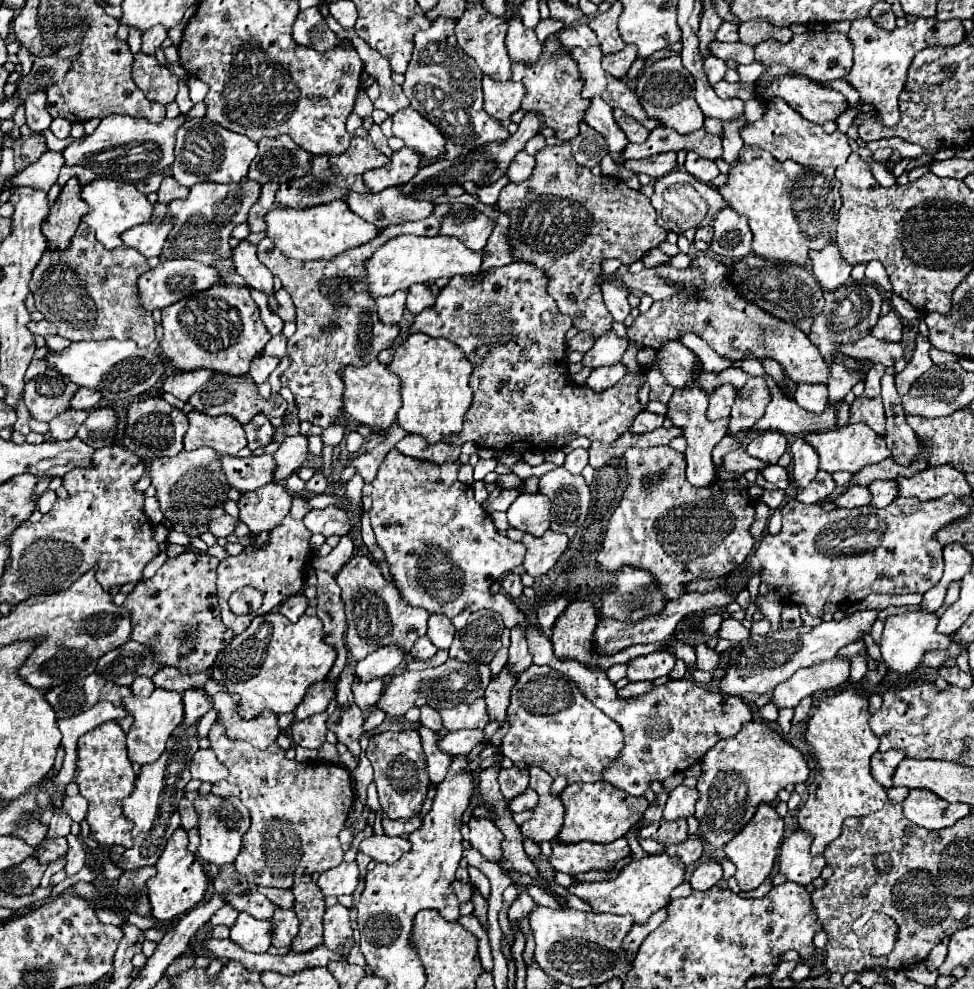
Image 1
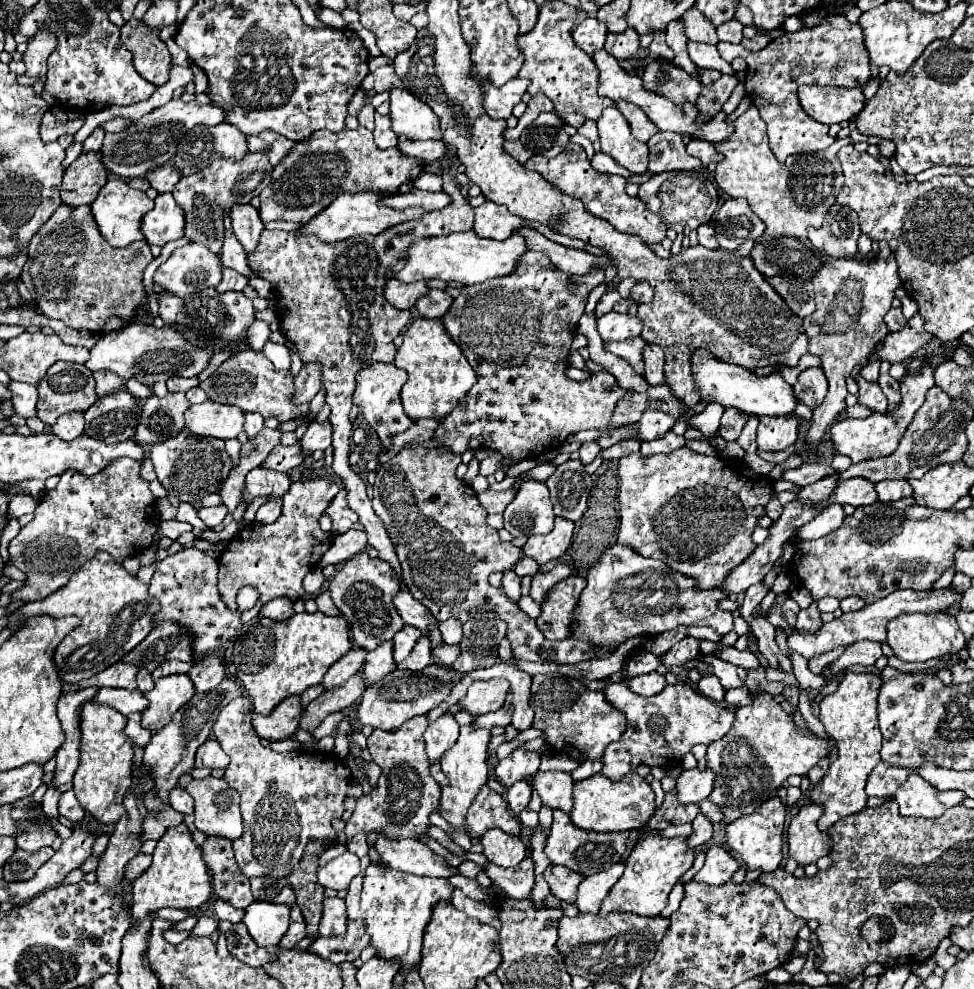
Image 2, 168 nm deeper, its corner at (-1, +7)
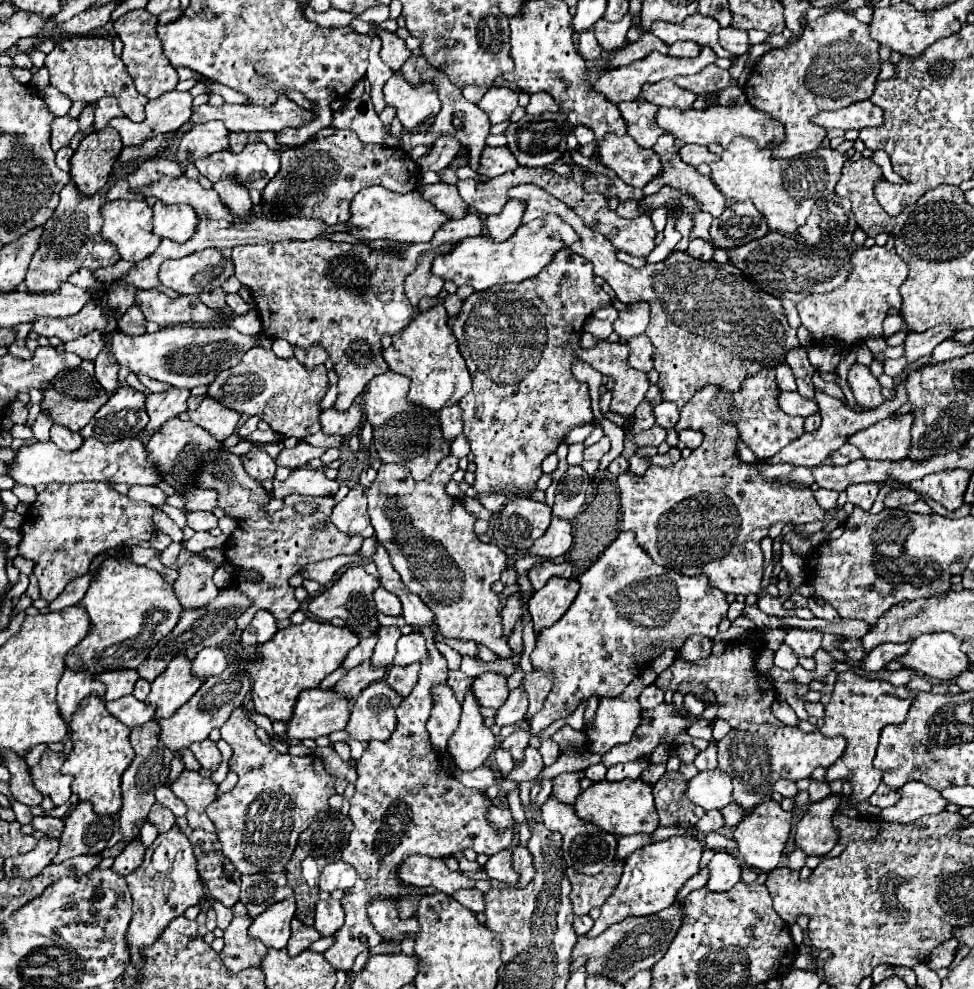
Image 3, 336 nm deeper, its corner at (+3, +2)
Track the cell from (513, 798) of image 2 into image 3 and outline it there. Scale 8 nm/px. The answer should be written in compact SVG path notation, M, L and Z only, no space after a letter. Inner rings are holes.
M492 806L492 808L488 810L488 820L490 820L496 828L500 828L500 830L504 830L504 828L508 828L508 826L514 824L514 818L512 818L510 808L498 808L498 806Z

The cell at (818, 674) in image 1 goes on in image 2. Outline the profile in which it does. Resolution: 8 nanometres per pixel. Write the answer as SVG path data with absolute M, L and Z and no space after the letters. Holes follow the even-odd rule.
M856 641L846 647L842 657L836 659L830 665L830 669L832 669L832 675L840 675L852 663L874 665L878 661L878 657L882 657L882 649L880 649L878 641Z

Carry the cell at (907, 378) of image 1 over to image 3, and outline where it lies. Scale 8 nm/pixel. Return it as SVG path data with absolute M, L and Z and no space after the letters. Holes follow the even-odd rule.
M912 414L884 418L870 428L848 436L846 442L856 446L868 460L898 462L908 456L912 420Z

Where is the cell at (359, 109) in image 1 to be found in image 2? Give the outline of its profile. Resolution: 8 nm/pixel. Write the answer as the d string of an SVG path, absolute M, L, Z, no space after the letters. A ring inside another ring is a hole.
M376 113L376 129L374 129L374 141L380 149L390 149L398 145L398 135L392 131L392 119L390 115L378 115Z

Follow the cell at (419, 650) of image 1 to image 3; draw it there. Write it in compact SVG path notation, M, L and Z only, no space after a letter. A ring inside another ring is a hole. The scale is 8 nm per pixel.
M414 662L414 664L408 664L408 666L392 666L386 674L386 682L398 694L408 696L418 682L418 670L420 670L420 662Z

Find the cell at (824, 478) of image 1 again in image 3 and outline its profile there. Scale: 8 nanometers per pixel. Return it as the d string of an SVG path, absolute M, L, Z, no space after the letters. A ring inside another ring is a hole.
M820 488L820 490L816 490L814 492L814 496L816 496L816 502L824 508L824 510L828 510L828 508L832 508L834 504L836 504L836 498L838 498L838 492L834 492L834 490L824 490L824 488Z

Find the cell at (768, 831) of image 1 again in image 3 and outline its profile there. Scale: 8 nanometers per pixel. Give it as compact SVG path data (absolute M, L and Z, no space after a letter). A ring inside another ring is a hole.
M768 800L756 806L752 812L744 816L744 820L734 828L734 840L738 844L738 854L744 860L746 866L756 868L760 872L770 872L778 866L784 844L790 836L790 826L792 826L792 814L784 812L778 802Z

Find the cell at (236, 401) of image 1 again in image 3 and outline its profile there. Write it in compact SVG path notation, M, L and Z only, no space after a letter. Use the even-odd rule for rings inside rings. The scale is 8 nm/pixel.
M252 348L244 354L242 362L224 370L208 386L210 398L218 400L226 408L232 408L246 416L260 416L270 428L282 436L304 438L308 434L320 432L320 400L324 398L328 378L326 368L316 366L316 370L304 370L296 358L282 360L272 350Z

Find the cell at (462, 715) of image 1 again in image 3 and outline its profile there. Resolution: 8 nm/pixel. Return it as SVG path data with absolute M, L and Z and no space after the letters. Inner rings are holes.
M490 672L480 674L472 682L472 692L474 692L474 696L476 696L480 706L498 710L506 702L506 698L508 698L506 678L498 676L498 674L490 674Z

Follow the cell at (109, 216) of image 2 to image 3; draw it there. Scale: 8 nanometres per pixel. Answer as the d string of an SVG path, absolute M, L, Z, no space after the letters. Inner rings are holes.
M112 200L112 202L104 202L104 206L100 208L100 216L102 216L102 238L110 244L114 244L122 256L122 260L128 262L140 262L146 256L150 256L156 246L160 244L160 238L152 234L152 208L140 200L140 202L128 202L128 200Z

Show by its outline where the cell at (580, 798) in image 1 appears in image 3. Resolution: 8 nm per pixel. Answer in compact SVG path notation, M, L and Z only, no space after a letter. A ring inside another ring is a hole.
M622 780L622 782L596 782L588 786L584 792L578 794L576 804L574 804L576 816L584 822L590 822L610 834L616 836L626 836L626 834L650 834L658 828L658 814L654 808L654 798L652 798L652 786L638 780Z

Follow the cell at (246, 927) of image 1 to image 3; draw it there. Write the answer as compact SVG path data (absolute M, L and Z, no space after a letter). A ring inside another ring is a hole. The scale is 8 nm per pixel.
M286 898L268 906L262 914L252 918L248 936L260 940L266 948L286 948L290 938L290 920L294 916L296 904L294 898Z

